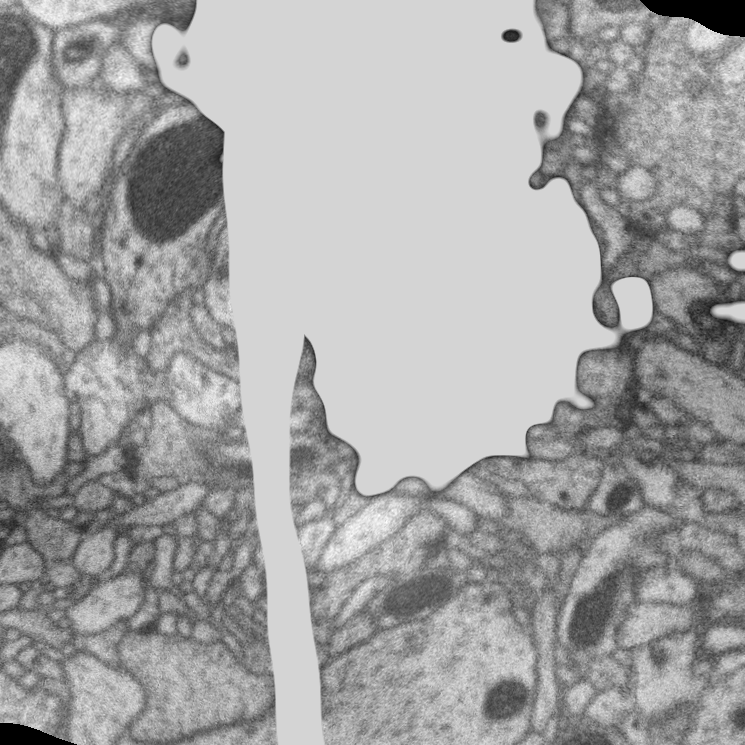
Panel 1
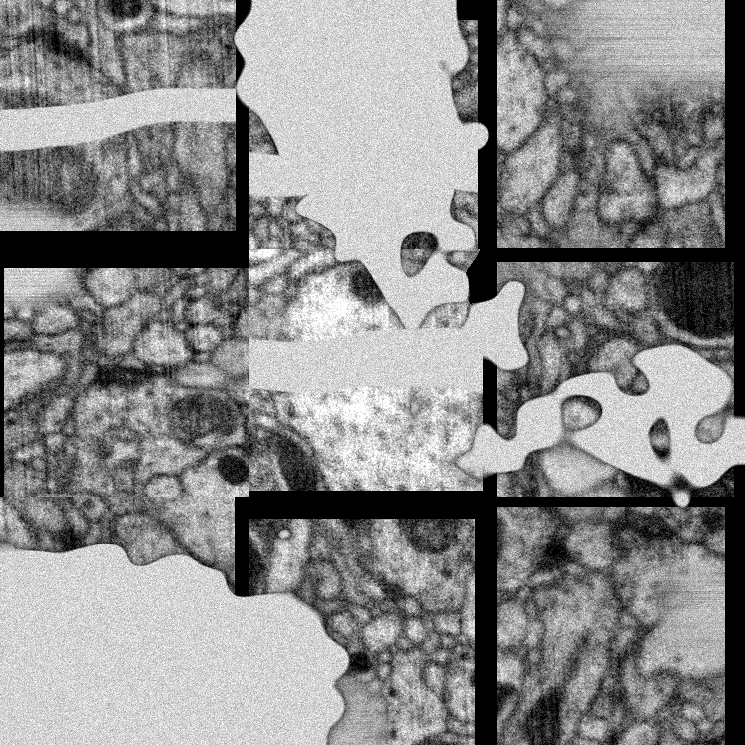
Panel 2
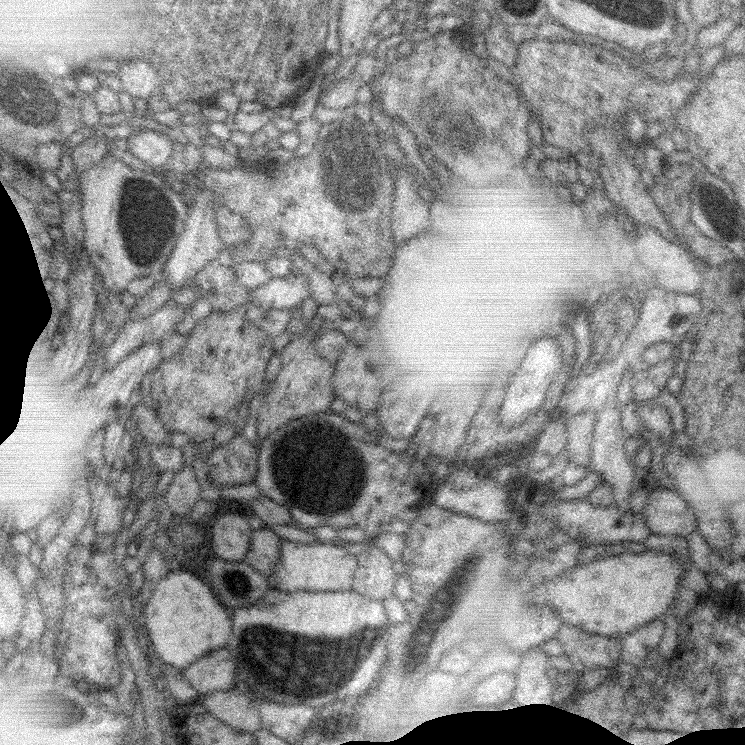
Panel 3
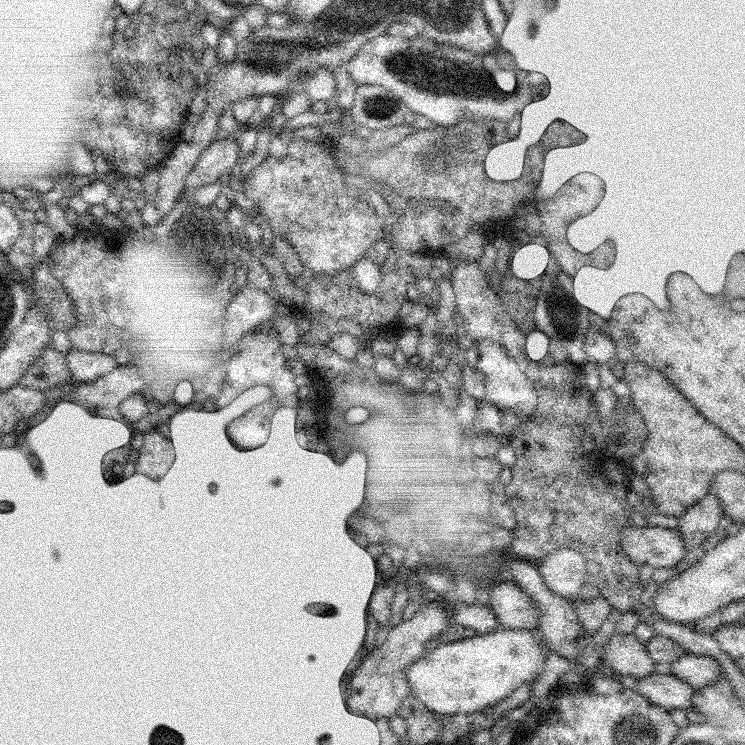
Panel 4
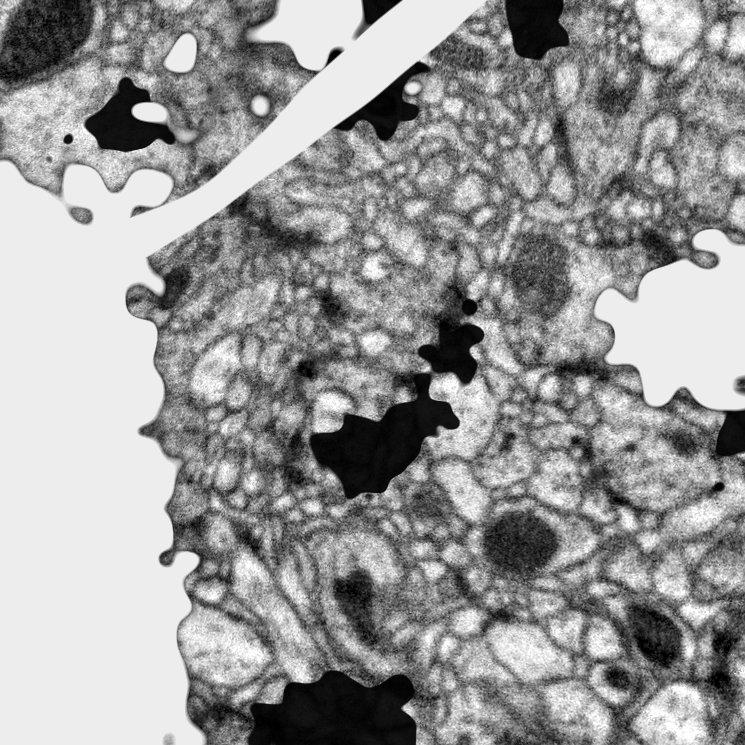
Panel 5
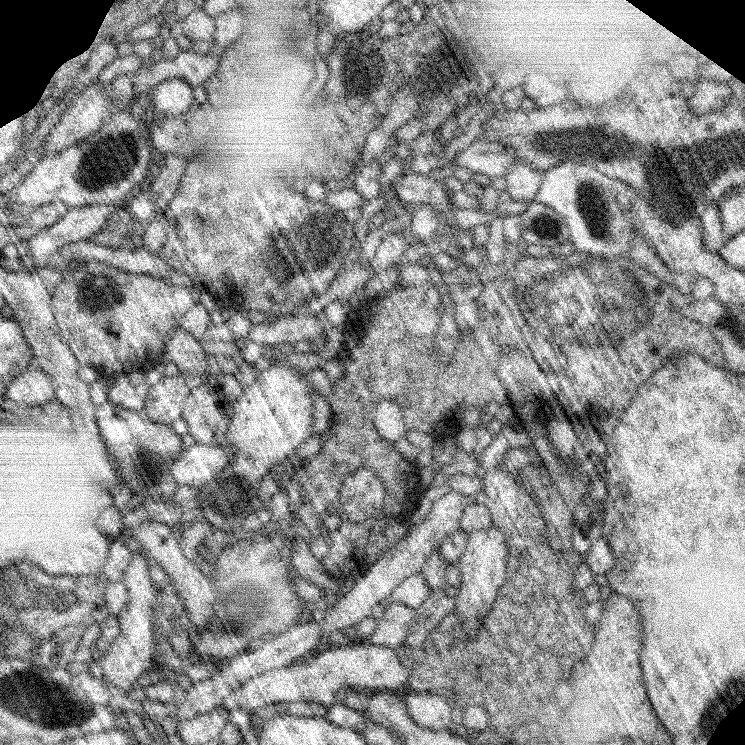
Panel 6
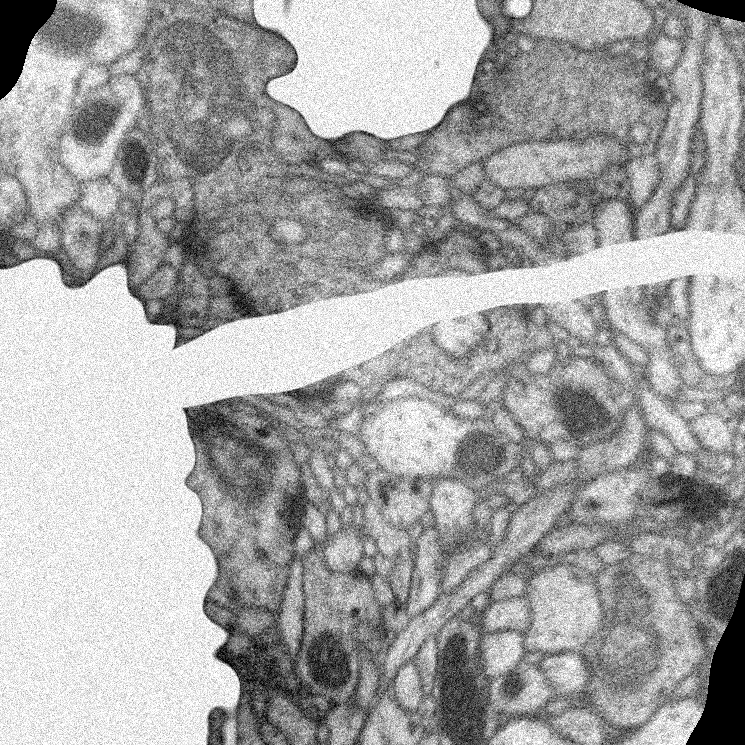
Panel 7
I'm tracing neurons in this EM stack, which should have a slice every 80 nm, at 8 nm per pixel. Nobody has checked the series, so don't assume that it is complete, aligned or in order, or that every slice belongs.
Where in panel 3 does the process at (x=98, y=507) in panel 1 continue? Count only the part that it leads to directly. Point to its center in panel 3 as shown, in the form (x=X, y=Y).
(x=666, y=512)

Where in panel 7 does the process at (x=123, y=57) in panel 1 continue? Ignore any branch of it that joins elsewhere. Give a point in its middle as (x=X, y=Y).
(x=513, y=614)

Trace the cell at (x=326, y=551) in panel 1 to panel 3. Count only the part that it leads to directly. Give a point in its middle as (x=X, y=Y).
(x=675, y=272)

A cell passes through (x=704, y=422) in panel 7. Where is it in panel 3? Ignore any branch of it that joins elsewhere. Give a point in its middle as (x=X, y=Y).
(x=533, y=688)

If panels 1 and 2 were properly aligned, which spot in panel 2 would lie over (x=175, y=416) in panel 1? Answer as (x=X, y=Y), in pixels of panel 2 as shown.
(x=652, y=221)

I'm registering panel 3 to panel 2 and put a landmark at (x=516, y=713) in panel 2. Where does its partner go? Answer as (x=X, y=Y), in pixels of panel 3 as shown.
(x=380, y=648)

